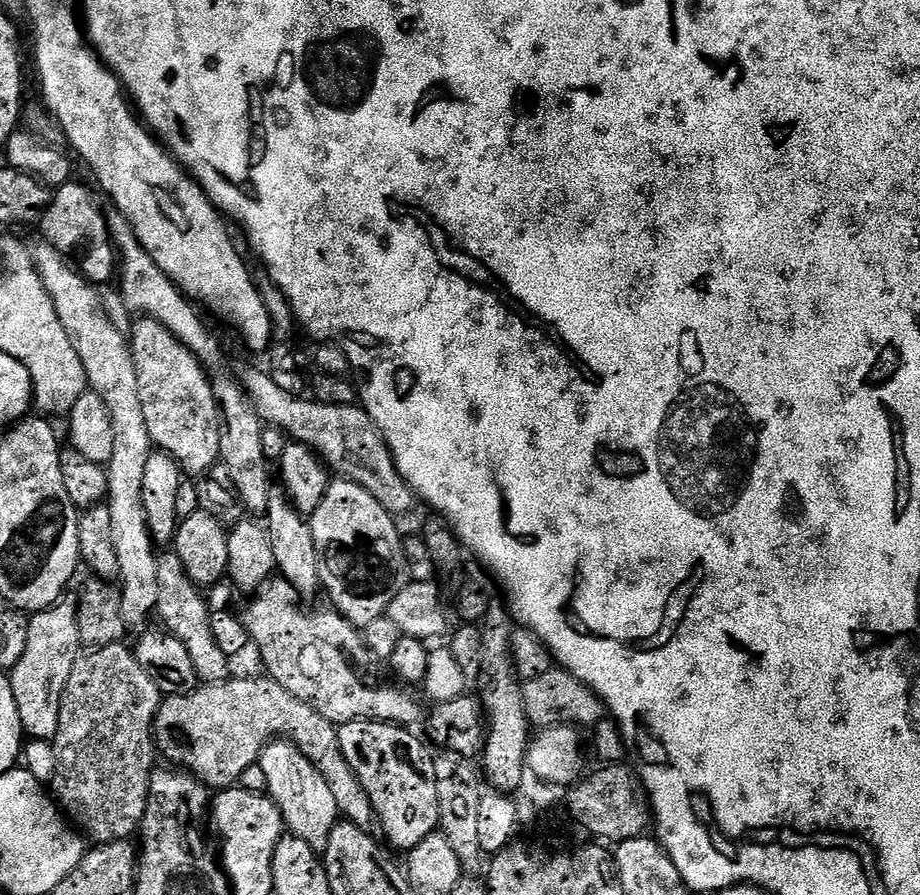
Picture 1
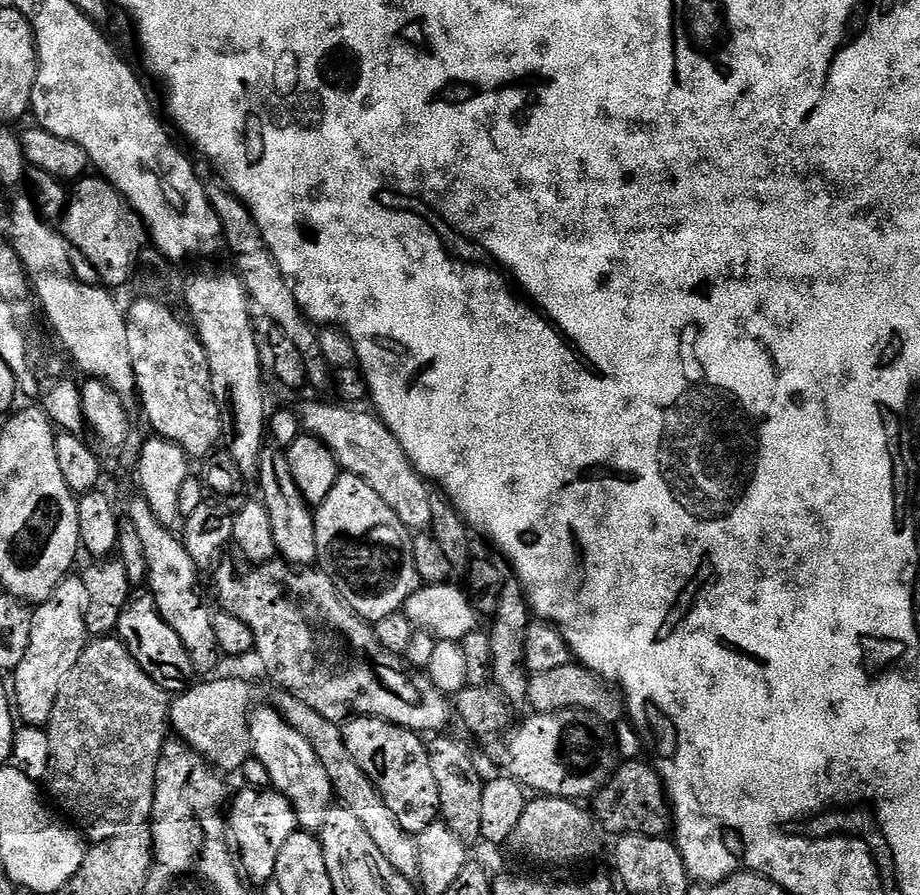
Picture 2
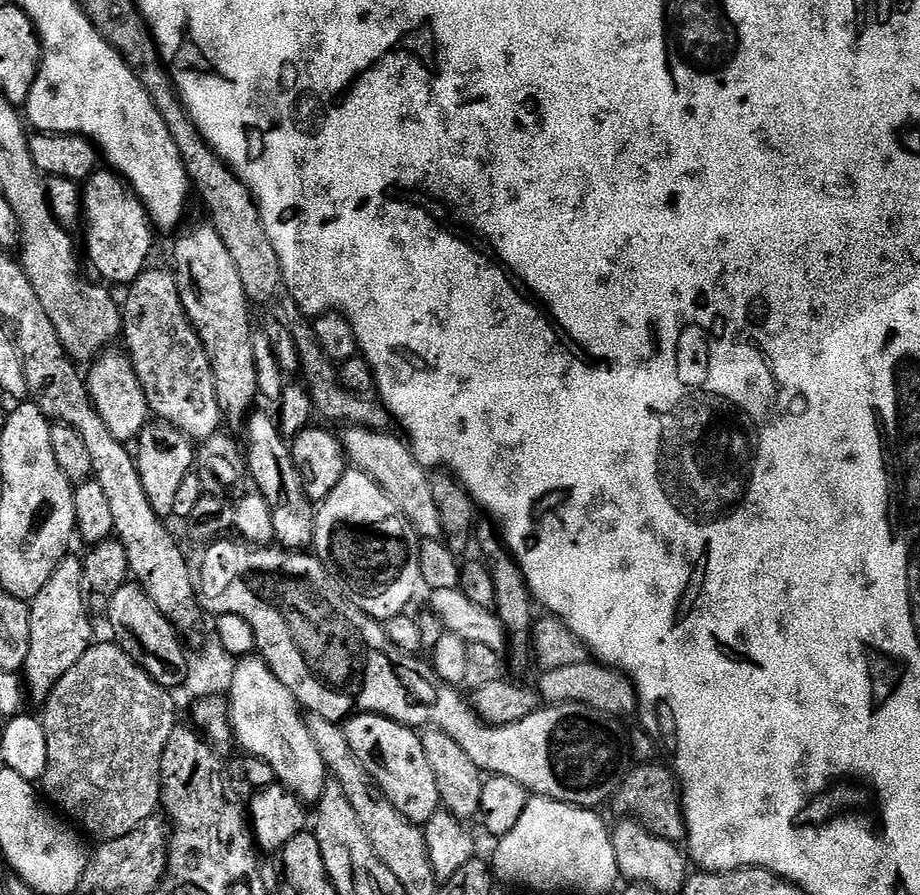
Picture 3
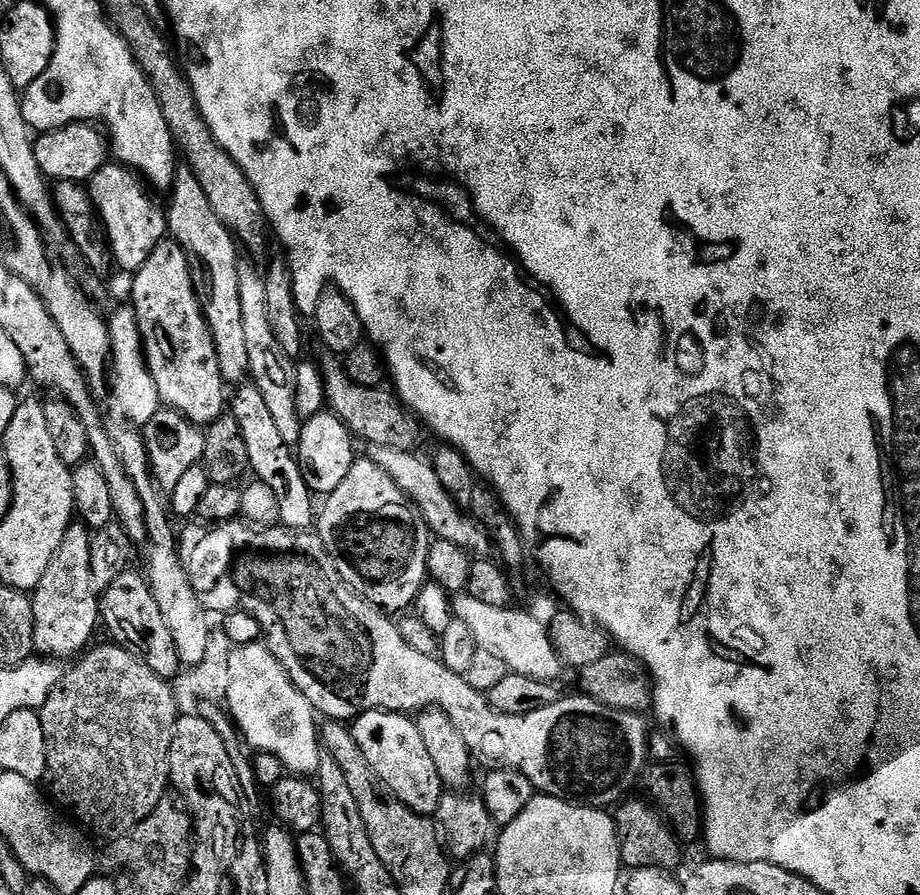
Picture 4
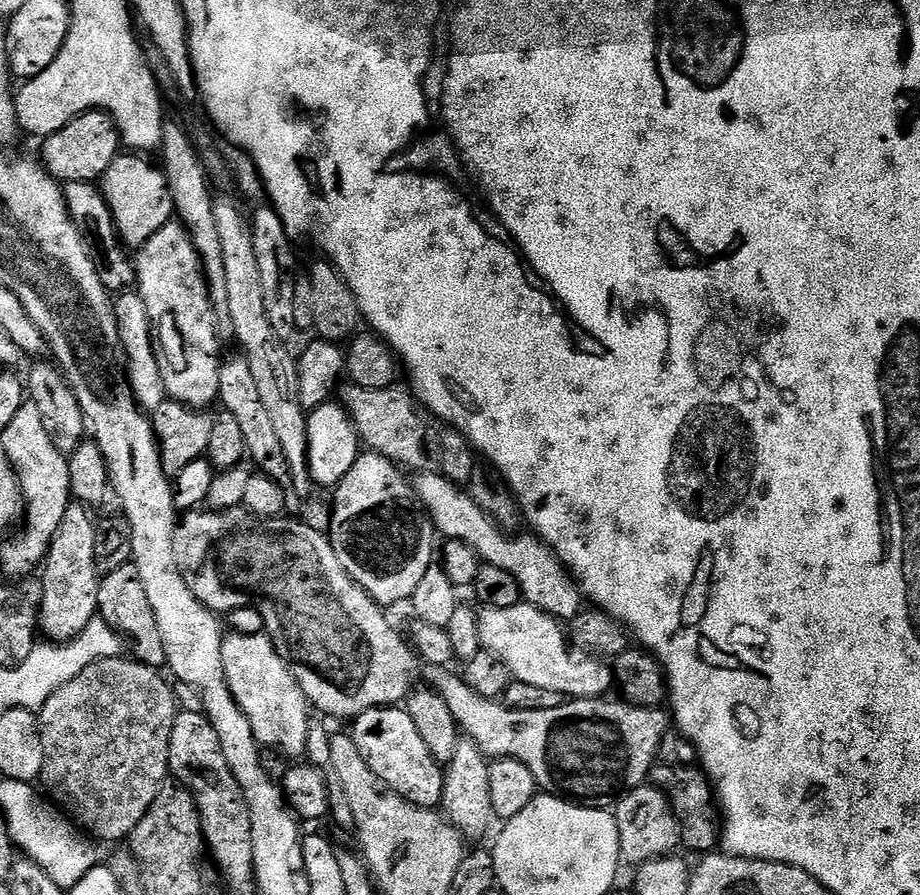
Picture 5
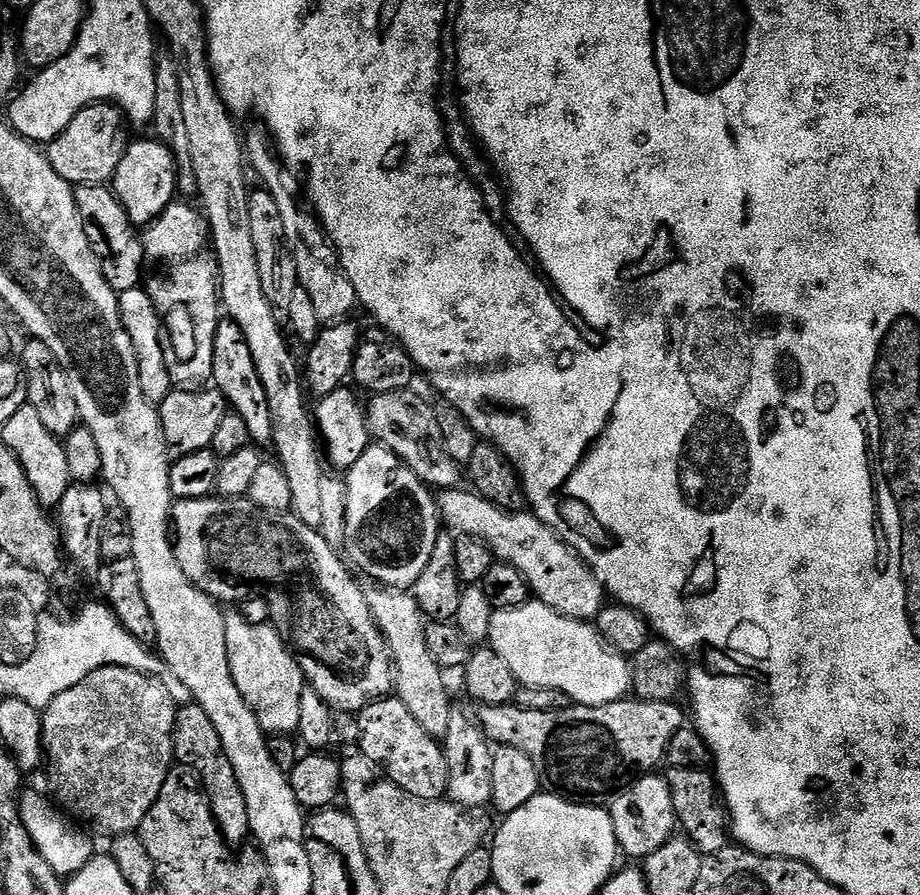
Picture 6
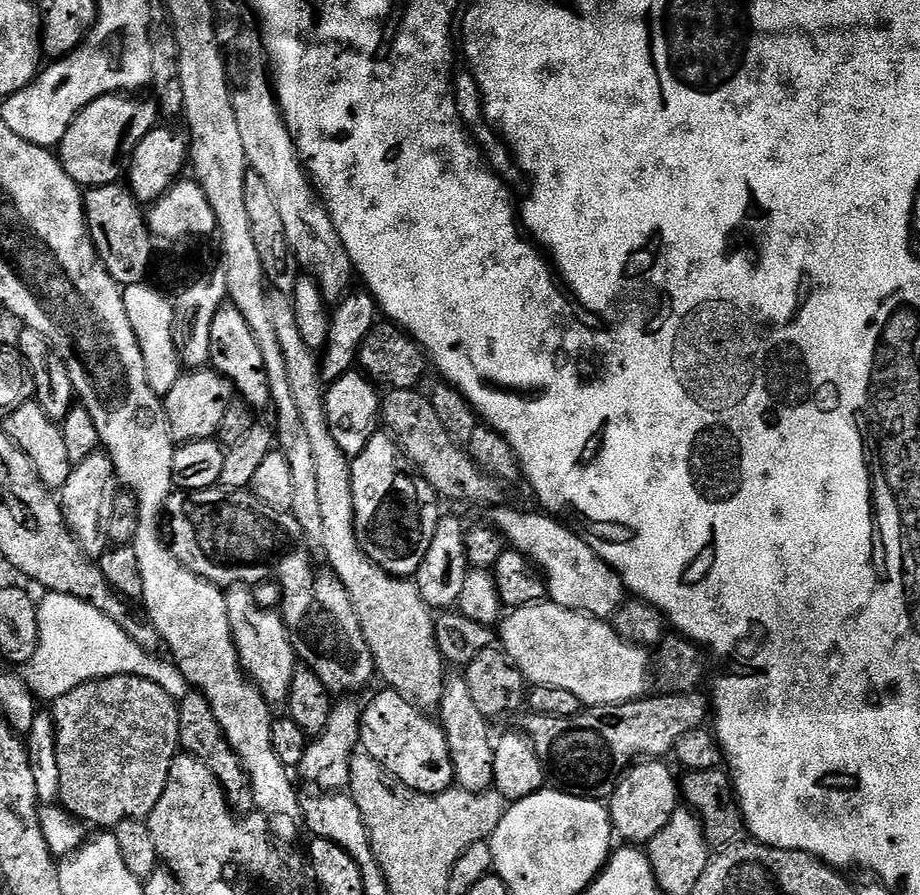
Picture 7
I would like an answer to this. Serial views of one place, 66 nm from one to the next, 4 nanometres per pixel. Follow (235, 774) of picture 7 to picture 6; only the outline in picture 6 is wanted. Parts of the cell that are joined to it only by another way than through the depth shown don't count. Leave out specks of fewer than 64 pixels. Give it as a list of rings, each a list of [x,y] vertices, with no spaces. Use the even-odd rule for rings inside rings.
[[[195,702],[183,705],[177,711],[172,747],[175,759],[199,776],[203,791],[212,805],[212,812],[216,815],[216,825],[225,841],[232,846],[237,846],[244,839],[247,841],[250,836],[250,814],[246,814],[246,798],[242,794],[242,786],[238,786],[238,778],[234,778],[234,766],[230,766],[230,758],[226,758],[222,750],[222,742],[218,738],[218,730],[214,730],[214,722],[206,718],[206,710],[202,710]]]

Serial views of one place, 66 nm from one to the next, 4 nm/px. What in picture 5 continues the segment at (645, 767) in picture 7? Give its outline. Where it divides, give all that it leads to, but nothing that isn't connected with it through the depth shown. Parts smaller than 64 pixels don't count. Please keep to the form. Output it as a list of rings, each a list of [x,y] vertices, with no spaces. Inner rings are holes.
[[[655,786],[634,788],[619,797],[614,804],[614,815],[620,839],[620,854],[632,866],[671,856],[682,844],[680,823],[667,796]]]

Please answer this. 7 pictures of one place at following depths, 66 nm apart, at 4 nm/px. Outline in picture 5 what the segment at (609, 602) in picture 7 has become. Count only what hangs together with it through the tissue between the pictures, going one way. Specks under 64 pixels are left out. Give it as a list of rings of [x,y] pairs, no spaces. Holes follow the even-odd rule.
[[[439,471],[421,472],[415,477],[416,495],[424,503],[424,510],[432,520],[432,525],[444,540],[461,540],[480,555],[481,561],[514,574],[520,595],[529,604],[554,616],[561,622],[571,622],[582,611],[580,585],[572,579],[572,573],[556,557],[556,552],[535,534],[512,535],[499,528],[470,498],[470,494],[455,482],[441,475]]]

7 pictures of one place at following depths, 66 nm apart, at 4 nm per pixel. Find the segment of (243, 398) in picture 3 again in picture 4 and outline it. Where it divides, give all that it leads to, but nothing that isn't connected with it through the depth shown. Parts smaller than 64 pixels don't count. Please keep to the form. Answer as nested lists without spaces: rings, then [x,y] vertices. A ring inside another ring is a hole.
[[[187,168],[176,169],[176,177],[170,189],[172,201],[166,204],[168,236],[188,256],[196,298],[208,323],[214,346],[218,352],[218,370],[225,385],[239,386],[249,379],[250,353],[246,350],[246,333],[242,327],[242,298],[238,298],[238,270],[241,261],[236,260],[238,245],[232,232],[214,214],[198,178]]]

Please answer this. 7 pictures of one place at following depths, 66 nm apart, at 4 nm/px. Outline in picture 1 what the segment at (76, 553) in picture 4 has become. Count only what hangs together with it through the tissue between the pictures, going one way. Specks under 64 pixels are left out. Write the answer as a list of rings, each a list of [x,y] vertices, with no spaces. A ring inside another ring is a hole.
[[[75,603],[54,604],[29,619],[26,651],[10,669],[14,702],[18,706],[18,718],[25,737],[33,740],[55,740],[62,694],[66,690],[70,670],[74,670],[81,655],[82,645],[78,634]]]

